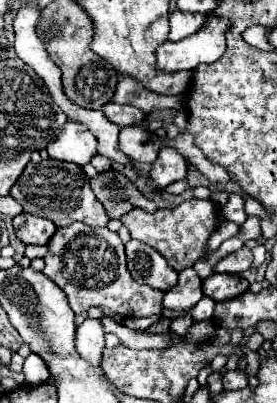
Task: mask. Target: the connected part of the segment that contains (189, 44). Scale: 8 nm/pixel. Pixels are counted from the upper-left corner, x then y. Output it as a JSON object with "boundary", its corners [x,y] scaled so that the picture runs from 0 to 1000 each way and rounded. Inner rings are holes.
{"boundary":[[[762,42],[711,82],[653,97],[653,102],[603,102],[567,122],[567,166],[596,181],[632,181],[632,176],[697,176],[726,156],[776,156],[805,132],[812,132],[812,82],[834,72],[834,57],[819,47],[776,47]]]}

